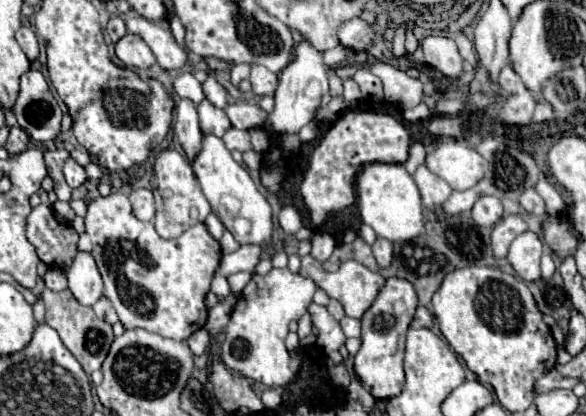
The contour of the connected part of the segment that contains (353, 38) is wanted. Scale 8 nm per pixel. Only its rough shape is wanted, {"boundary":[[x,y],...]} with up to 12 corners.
{"boundary":[[352,19],[340,27],[340,41],[352,49],[372,45],[372,25]]}

